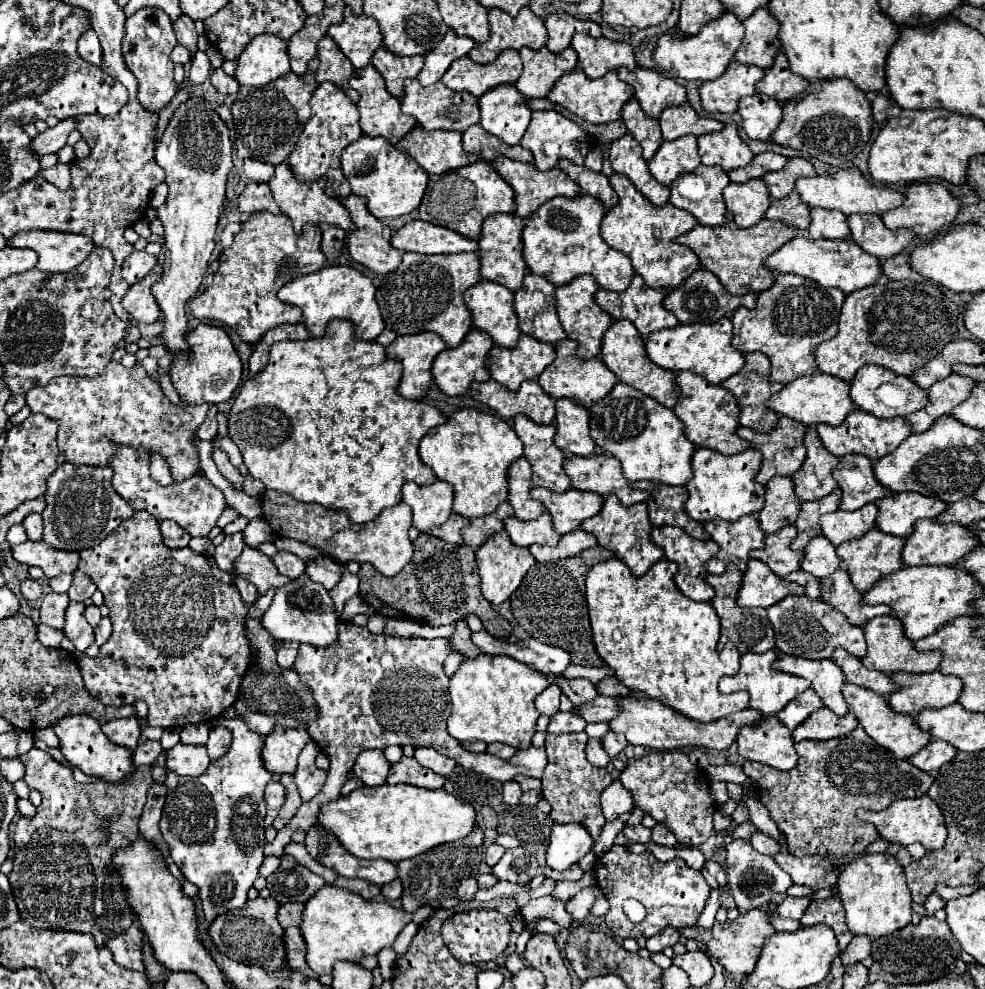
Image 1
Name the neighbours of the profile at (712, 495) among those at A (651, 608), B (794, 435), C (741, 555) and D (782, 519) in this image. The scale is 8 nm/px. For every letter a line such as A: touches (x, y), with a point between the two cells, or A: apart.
A: apart
B: touches (760, 466)
C: touches (731, 522)
D: touches (764, 500)

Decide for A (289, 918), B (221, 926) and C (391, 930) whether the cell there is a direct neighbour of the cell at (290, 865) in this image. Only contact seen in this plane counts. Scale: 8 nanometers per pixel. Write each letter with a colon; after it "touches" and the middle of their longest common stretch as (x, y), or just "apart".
A: touches (292, 901)
B: touches (275, 899)
C: touches (315, 894)

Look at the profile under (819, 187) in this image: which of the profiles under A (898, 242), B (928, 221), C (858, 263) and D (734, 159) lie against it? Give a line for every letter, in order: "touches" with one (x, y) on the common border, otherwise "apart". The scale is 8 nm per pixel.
A: touches (865, 213)
B: touches (895, 207)
C: apart
D: apart

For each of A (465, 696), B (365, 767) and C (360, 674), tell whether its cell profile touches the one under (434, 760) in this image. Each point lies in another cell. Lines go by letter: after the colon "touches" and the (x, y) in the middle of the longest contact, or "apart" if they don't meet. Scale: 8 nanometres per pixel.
A: apart
B: apart
C: touches (439, 752)

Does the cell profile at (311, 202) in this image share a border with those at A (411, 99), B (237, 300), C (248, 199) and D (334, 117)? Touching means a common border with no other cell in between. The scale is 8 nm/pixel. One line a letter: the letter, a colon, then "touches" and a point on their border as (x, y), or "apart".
A: apart
B: touches (291, 222)
C: touches (274, 198)
D: touches (311, 181)

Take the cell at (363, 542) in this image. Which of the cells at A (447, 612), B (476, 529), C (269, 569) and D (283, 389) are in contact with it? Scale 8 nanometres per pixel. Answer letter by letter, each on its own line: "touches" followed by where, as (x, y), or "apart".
A: touches (391, 575)
B: apart
C: apart
D: touches (331, 507)

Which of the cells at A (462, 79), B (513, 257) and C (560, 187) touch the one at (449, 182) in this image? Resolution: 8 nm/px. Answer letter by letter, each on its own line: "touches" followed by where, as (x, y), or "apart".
A: apart
B: touches (491, 215)
C: touches (506, 183)

